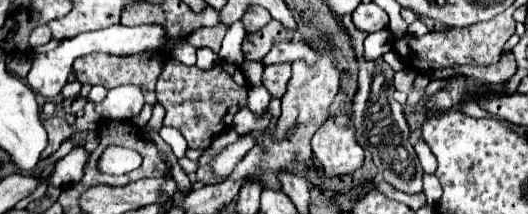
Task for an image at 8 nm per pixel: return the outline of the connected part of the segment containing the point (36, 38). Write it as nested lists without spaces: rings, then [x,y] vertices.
[[[45,25],[35,27],[35,29],[31,31],[31,35],[29,35],[29,43],[31,43],[31,47],[45,45],[47,41],[51,41],[51,31],[47,31],[47,29],[45,29]]]

